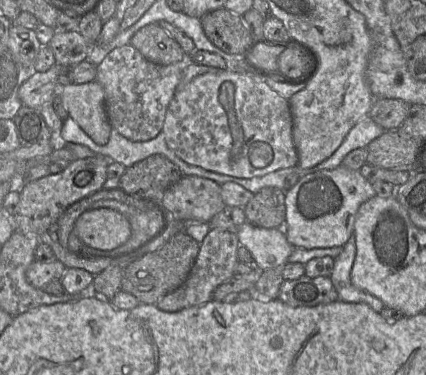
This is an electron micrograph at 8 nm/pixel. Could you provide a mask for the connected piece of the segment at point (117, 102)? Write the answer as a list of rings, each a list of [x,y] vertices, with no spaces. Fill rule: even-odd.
[[[124,45],[111,51],[97,66],[96,81],[105,93],[105,110],[112,128],[132,141],[155,138],[163,129],[167,108],[175,94],[183,71],[183,64],[157,65],[145,59],[132,45]]]

